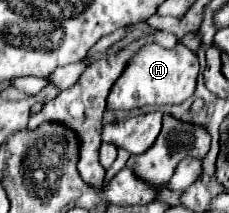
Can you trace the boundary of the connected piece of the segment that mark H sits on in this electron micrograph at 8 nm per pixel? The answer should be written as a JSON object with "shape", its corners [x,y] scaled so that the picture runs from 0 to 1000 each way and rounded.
{"shape":[[[638,207],[559,291],[515,385],[498,385],[472,451],[472,507],[576,516],[638,488],[786,488],[838,460],[856,423],[856,366],[865,366],[865,263],[847,244],[786,207],[751,235],[725,235],[690,207]]]}

